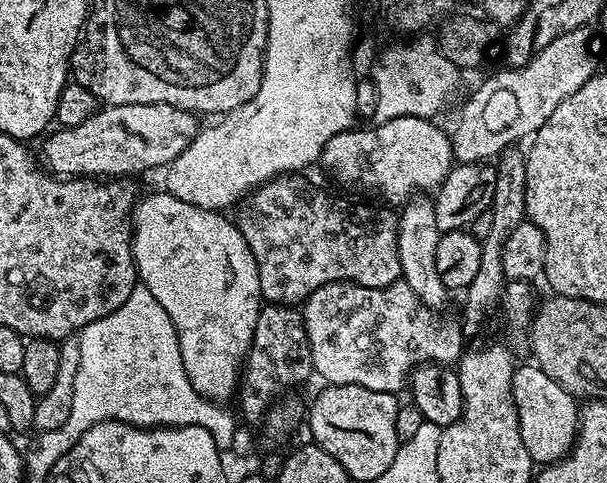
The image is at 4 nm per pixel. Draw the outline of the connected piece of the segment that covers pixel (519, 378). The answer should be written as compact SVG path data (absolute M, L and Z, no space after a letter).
M535 363L527 364L517 364L512 374L514 407L518 411L518 431L522 431L522 444L526 451L530 451L532 462L543 467L561 461L576 441L578 401Z

